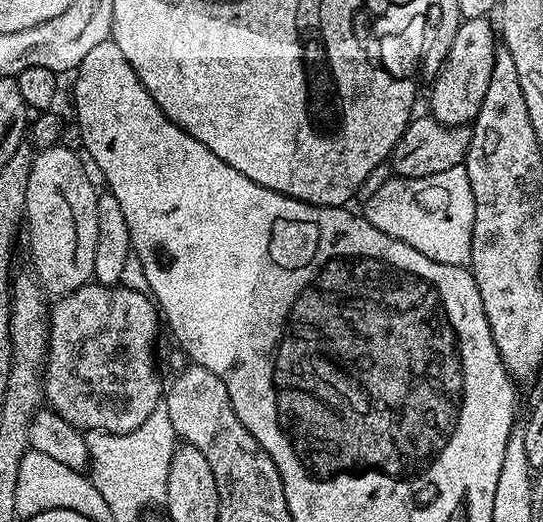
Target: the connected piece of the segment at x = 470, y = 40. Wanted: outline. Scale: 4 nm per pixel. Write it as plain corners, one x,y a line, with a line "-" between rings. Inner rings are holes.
488,17
463,20
447,51
441,70
430,81
430,115
437,122
449,127
470,125
477,118
489,90
489,78
493,78
493,62
497,47
497,28

